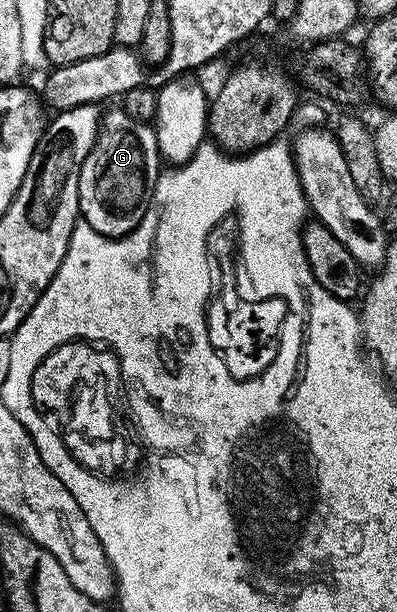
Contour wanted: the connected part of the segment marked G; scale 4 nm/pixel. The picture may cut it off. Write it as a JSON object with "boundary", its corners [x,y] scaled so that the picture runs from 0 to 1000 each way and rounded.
{"boundary":[[[290,180],[254,191],[247,224],[212,258],[196,306],[196,343],[204,358],[242,382],[317,386],[378,342],[378,325],[403,286],[398,227],[378,203],[332,193],[320,183]]]}

